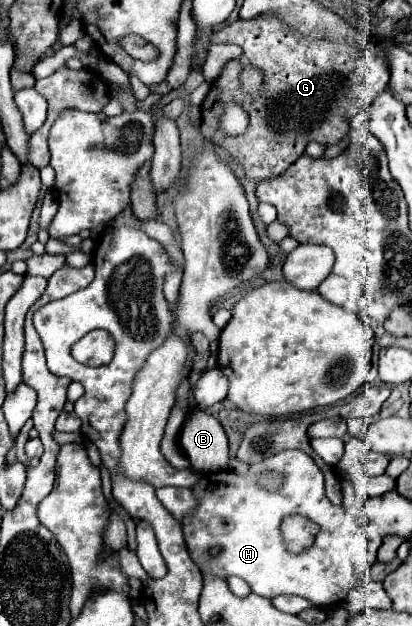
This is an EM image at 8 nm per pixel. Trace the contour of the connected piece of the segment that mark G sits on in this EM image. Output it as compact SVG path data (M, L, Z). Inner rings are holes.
M258 16L256 20L236 20L230 26L212 34L214 42L220 44L238 44L244 48L244 54L236 60L224 64L220 76L212 82L210 92L202 102L201 134L214 144L222 146L234 160L238 160L246 172L248 180L262 182L280 176L290 164L294 164L306 150L308 142L318 142L322 146L332 146L340 142L348 134L350 120L358 114L358 110L368 108L372 100L388 88L388 64L384 64L384 56L376 60L376 56L364 56L364 52L356 52L356 48L346 48L346 44L324 44L324 40L304 40L304 36L296 36L296 32L288 32L276 16ZM242 68L256 68L264 76L262 92L258 96L248 96L240 84ZM226 100L236 100L250 114L250 126L244 136L226 138L218 130L218 122Z

